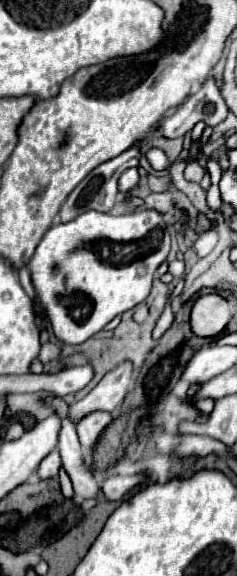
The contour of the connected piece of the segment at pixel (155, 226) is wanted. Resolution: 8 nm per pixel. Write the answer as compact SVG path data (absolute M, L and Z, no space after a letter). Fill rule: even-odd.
M149 209L131 211L123 215L85 211L67 223L57 223L49 227L49 231L43 235L41 243L37 245L29 261L29 271L31 271L35 293L47 311L55 337L67 345L81 345L89 337L99 333L117 315L145 301L151 291L151 283L157 267L169 255L171 243L163 241L165 231L167 225L163 221L163 215Z

